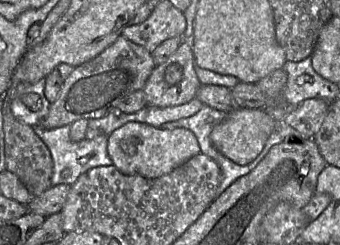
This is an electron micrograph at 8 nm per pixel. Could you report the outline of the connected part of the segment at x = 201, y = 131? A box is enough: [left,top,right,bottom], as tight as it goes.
[160,104,227,155]

